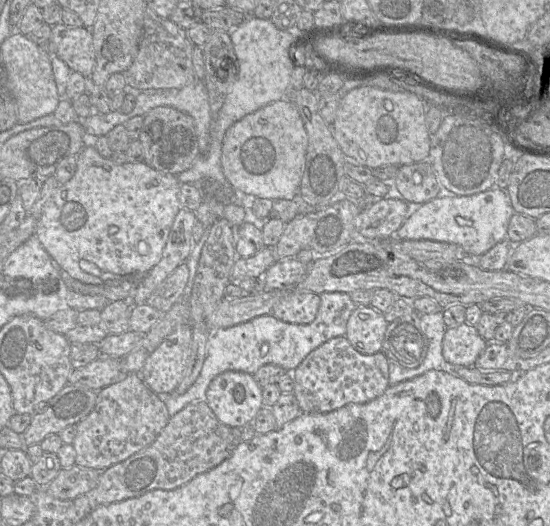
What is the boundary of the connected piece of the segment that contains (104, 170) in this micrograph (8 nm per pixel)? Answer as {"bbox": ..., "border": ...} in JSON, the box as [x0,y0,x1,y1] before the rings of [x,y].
{"bbox":[36,146,181,285],"border":[[[94,146],[84,147],[77,155],[77,169],[73,177],[63,185],[59,185],[52,197],[44,206],[37,224],[36,235],[48,254],[65,270],[68,275],[84,284],[99,285],[106,282],[123,282],[129,279],[142,279],[161,259],[170,230],[179,210],[181,182],[177,175],[163,173],[153,169],[145,162],[115,164],[102,157]]]}

